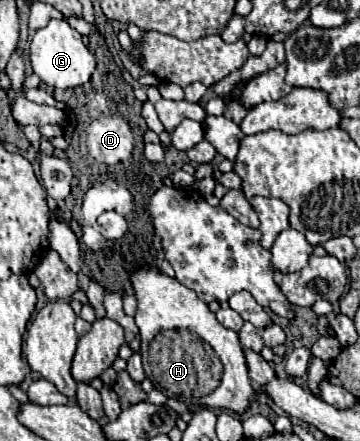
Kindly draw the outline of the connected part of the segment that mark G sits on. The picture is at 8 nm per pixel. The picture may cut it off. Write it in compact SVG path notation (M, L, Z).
M62 18L62 20L50 20L44 28L40 28L32 42L30 42L30 64L32 72L40 76L40 80L52 88L76 88L90 80L96 60L94 54L82 44L82 36Z

